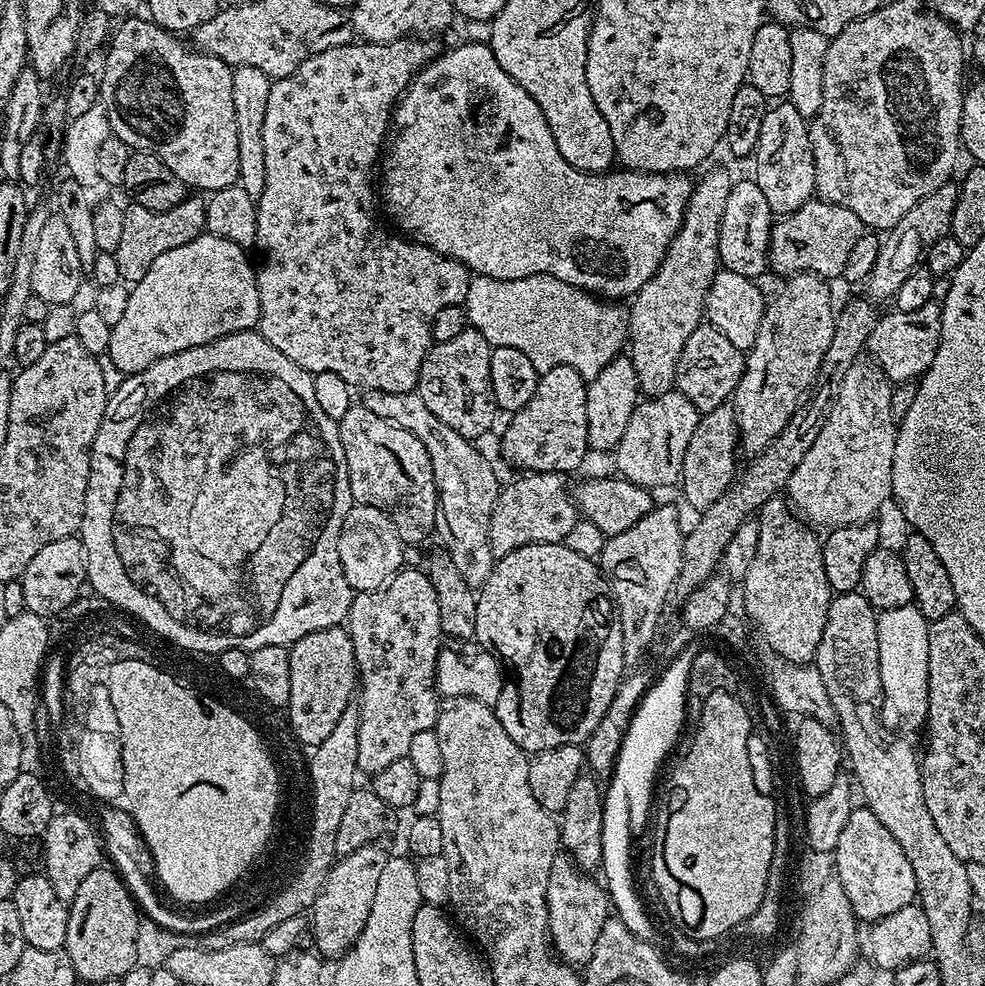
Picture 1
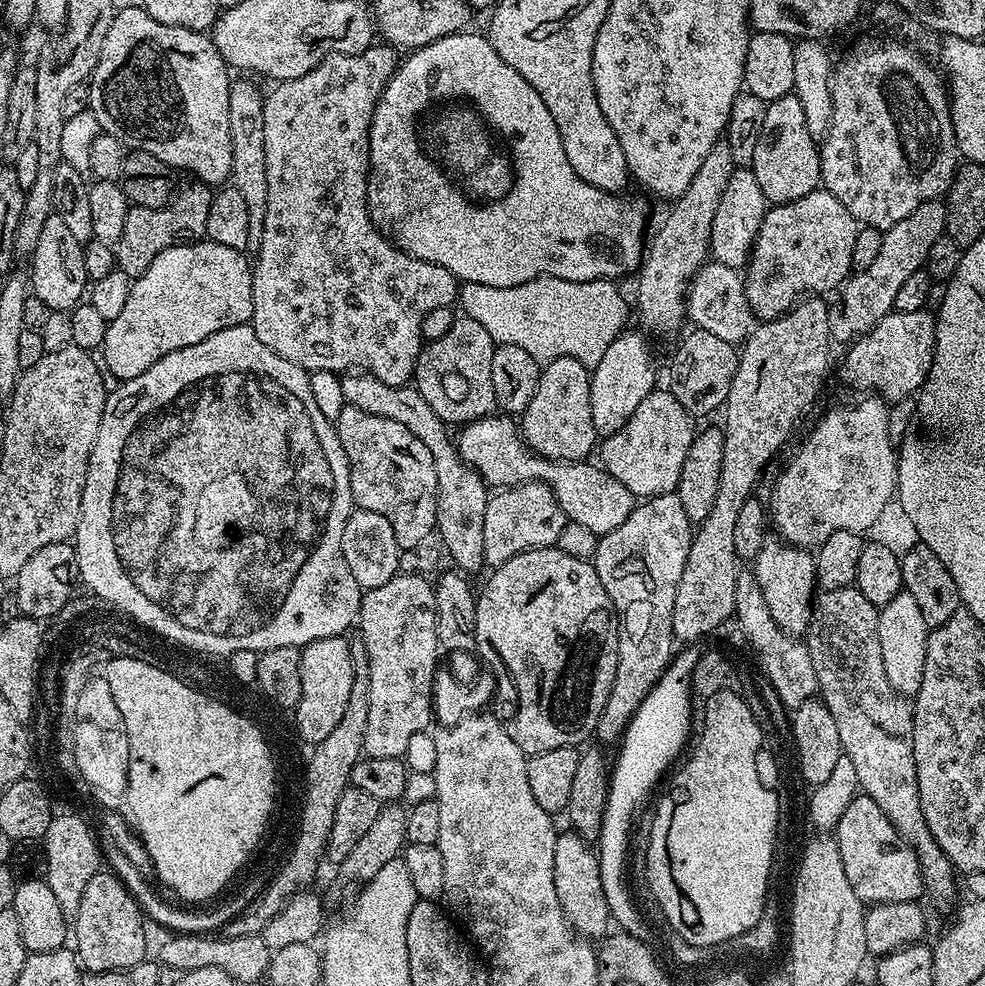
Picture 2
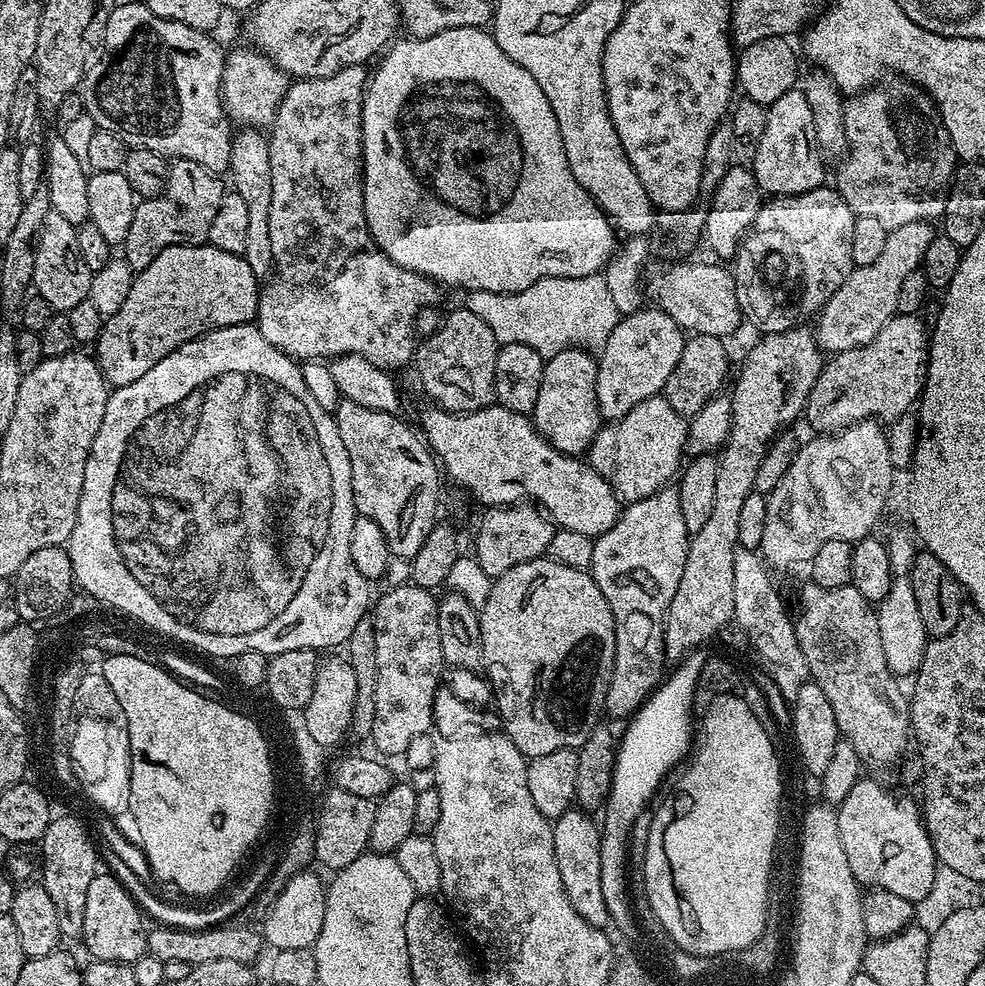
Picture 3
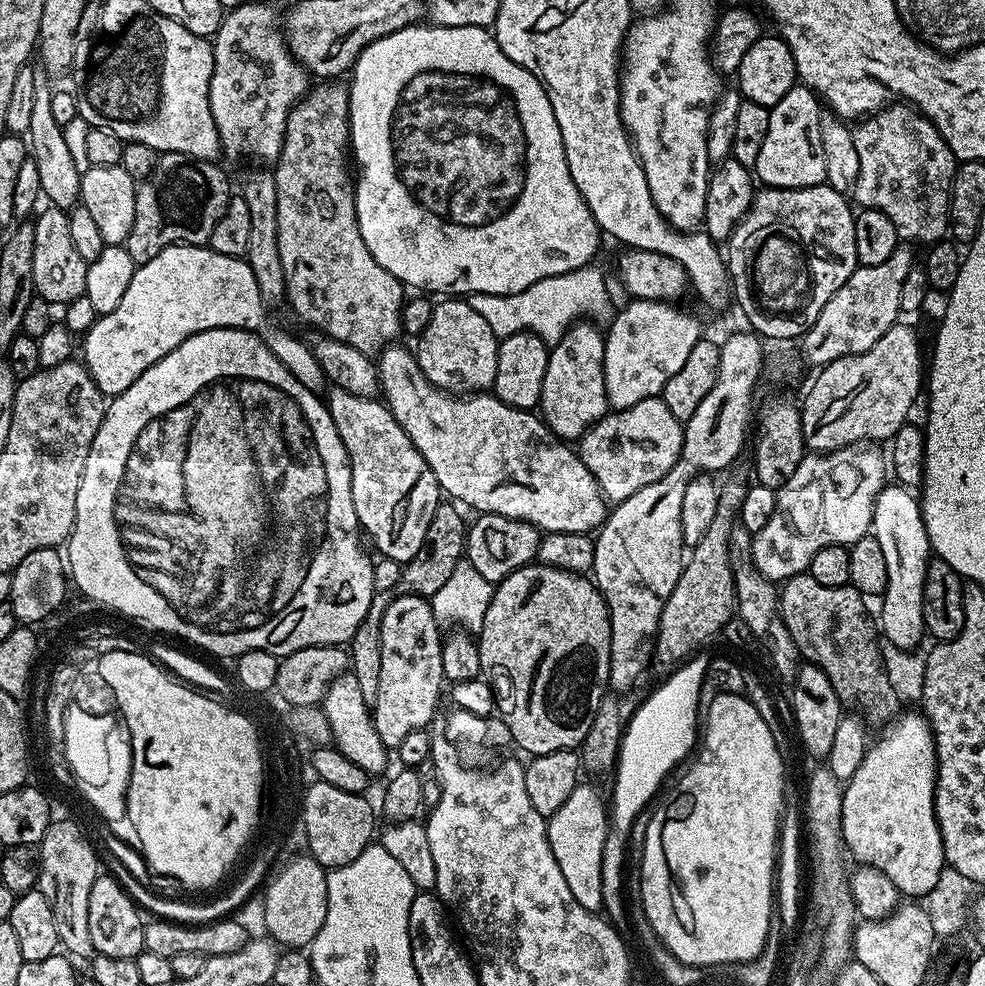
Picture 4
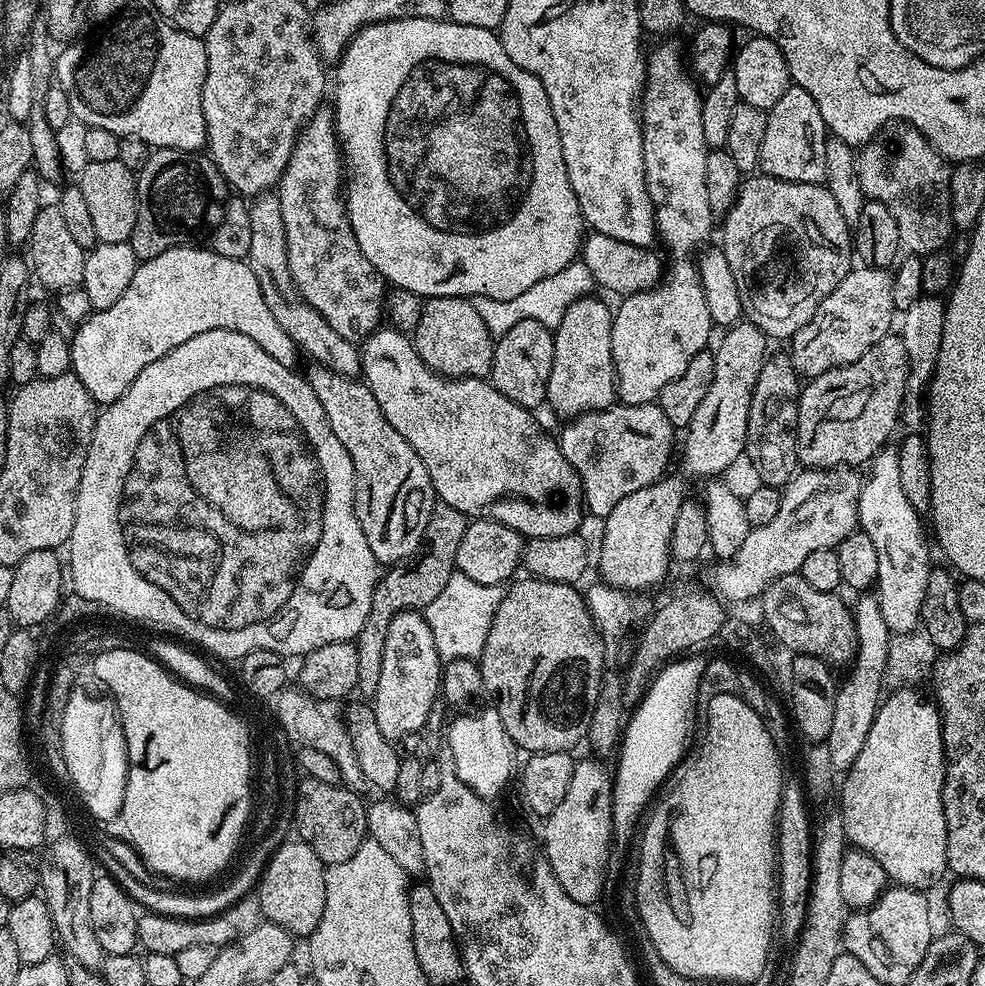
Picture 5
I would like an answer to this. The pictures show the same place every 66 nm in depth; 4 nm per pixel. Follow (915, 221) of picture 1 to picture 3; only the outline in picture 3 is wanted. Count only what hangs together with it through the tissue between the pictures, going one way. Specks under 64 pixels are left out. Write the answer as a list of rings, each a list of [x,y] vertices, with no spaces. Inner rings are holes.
[[[919,220],[891,229],[881,256],[874,262],[870,262],[870,266],[853,267],[846,282],[842,282],[842,286],[838,286],[838,290],[834,290],[834,294],[820,309],[818,319],[814,324],[816,342],[825,353],[835,354],[866,346],[866,342],[870,342],[874,338],[874,334],[878,334],[878,330],[882,330],[882,326],[886,326],[888,319],[897,315],[898,290],[902,290],[902,282],[906,282],[906,278],[910,278],[910,274],[917,272],[923,265],[926,249],[930,247],[930,242],[938,234],[937,229],[932,228],[935,227],[929,221]]]

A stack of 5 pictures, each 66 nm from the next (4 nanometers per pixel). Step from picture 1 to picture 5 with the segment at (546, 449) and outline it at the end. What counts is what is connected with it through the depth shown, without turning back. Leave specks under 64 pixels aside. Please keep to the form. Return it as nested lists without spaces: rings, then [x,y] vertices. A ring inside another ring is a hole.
[[[596,294],[583,296],[566,314],[562,314],[562,322],[554,330],[554,366],[550,366],[550,382],[546,386],[547,407],[552,407],[563,418],[575,418],[583,412],[600,412],[603,408],[611,408],[617,403],[616,371],[614,358],[610,350],[610,334],[614,312],[607,308]]]

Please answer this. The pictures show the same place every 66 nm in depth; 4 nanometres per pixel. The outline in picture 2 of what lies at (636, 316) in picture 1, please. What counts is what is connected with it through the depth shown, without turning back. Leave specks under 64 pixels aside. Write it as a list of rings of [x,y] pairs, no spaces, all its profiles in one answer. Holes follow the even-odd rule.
[[[722,138],[712,147],[710,154],[702,158],[702,166],[698,166],[694,182],[686,186],[683,194],[675,197],[673,204],[676,205],[669,210],[656,237],[647,241],[646,255],[638,269],[640,285],[636,288],[634,308],[635,311],[636,308],[640,311],[640,320],[649,333],[657,332],[660,336],[668,336],[686,324],[688,288],[700,269],[709,263],[708,247],[714,214],[718,211],[718,202],[722,202],[726,182],[730,182],[730,174],[734,174],[735,169],[734,154],[730,154],[727,139]]]

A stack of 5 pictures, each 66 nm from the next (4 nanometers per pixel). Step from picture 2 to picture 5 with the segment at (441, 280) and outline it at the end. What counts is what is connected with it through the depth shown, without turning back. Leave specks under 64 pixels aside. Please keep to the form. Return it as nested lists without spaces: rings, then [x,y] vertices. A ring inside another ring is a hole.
[[[321,106],[300,131],[290,162],[280,179],[278,195],[282,222],[286,222],[290,274],[300,291],[300,299],[314,306],[314,310],[318,310],[318,314],[322,314],[342,338],[353,342],[367,340],[382,324],[386,281],[362,254],[350,226],[346,196],[342,191],[342,157],[336,139],[336,118],[331,107]]]

